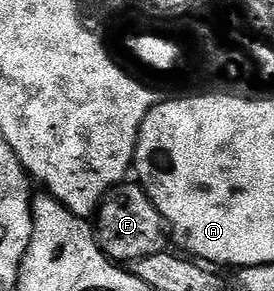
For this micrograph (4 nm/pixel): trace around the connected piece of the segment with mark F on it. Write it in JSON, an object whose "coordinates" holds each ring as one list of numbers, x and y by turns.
{"coordinates":[[124,182,108,193,107,198,103,200,98,209,98,219,99,246,102,247,104,255,116,264,134,265,137,260,153,257,168,246,169,235,165,230,163,216,153,205,151,198,143,192,143,188,134,182]]}

